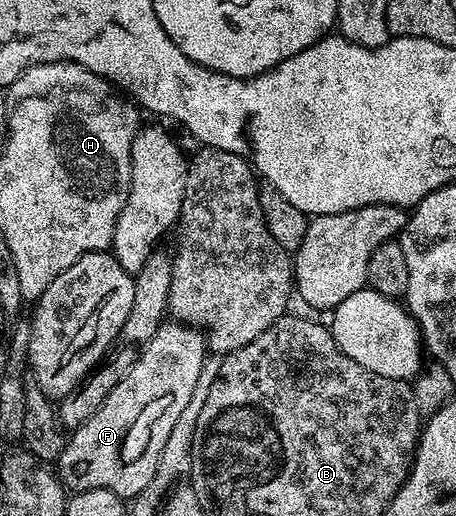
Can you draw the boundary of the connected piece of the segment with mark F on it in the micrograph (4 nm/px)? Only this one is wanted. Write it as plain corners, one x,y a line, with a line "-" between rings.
164,321
101,408
70,431
57,459
57,477
64,487
71,492
105,488
121,499
134,500
153,480
165,440
189,404
206,358
209,351
202,330

